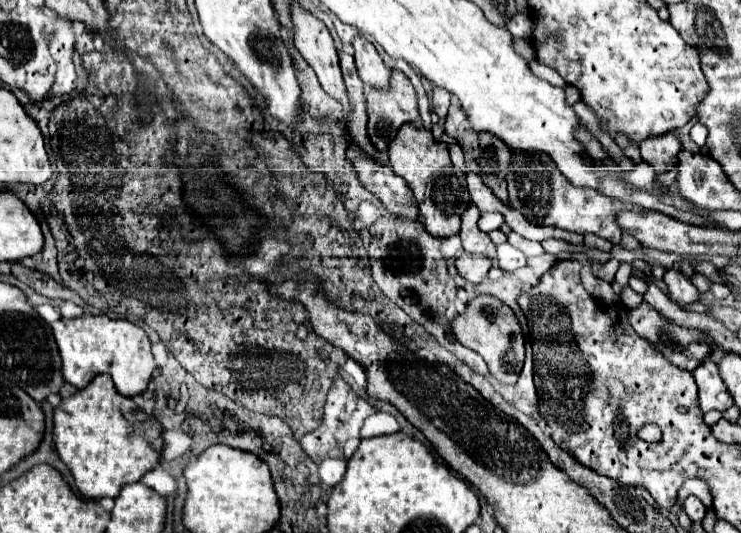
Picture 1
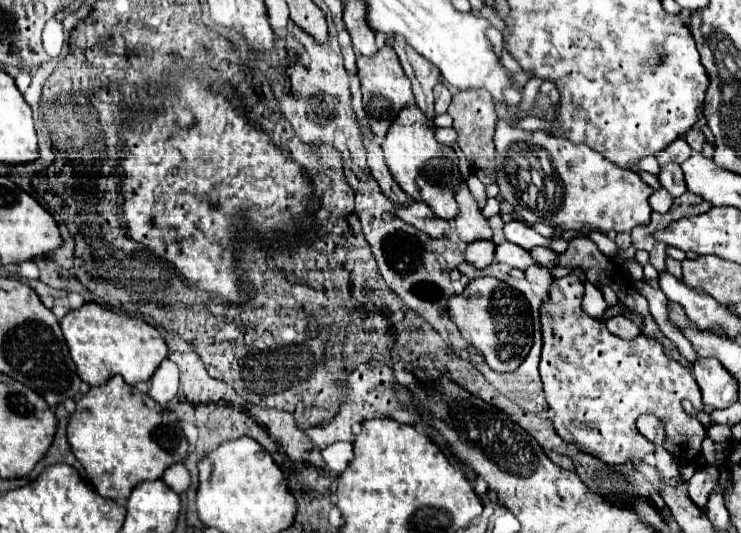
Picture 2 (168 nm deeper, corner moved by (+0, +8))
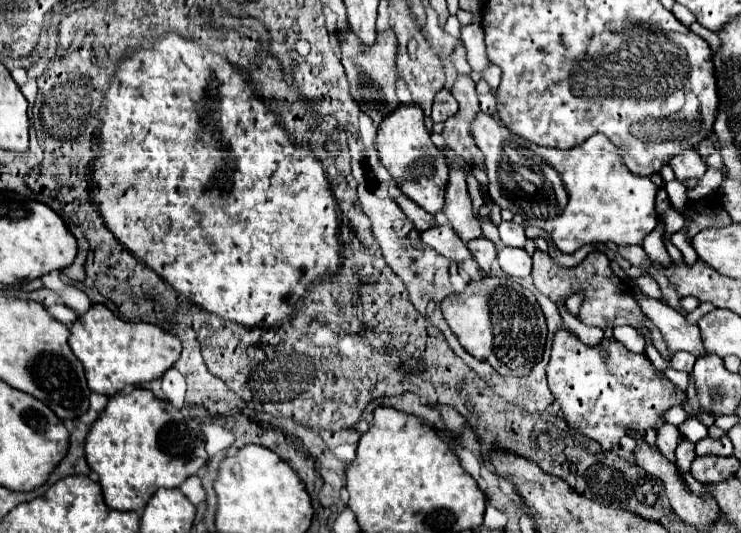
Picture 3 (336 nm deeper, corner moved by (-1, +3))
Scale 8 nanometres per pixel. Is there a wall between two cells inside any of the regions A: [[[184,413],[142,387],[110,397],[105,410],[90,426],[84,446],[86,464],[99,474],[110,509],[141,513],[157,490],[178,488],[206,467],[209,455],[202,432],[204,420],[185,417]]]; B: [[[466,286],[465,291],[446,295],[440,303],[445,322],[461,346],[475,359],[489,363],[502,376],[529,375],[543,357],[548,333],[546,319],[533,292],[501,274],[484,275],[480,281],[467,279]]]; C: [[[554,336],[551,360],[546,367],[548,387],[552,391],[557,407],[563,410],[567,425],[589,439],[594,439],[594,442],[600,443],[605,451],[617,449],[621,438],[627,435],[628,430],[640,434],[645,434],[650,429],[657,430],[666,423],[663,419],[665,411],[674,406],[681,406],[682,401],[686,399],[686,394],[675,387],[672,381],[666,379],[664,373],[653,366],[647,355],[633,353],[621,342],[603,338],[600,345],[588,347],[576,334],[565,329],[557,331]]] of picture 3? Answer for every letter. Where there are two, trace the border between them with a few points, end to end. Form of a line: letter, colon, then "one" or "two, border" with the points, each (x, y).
A: one
B: one
C: one

